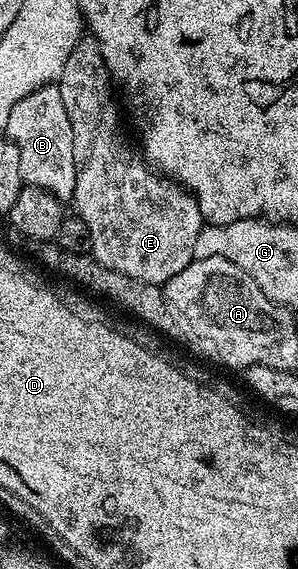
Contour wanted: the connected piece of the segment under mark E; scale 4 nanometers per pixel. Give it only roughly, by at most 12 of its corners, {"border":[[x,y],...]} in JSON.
{"border":[[89,35],[56,84],[72,205],[104,267],[159,287],[204,218],[122,130]]}

